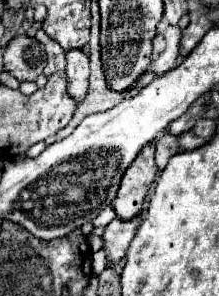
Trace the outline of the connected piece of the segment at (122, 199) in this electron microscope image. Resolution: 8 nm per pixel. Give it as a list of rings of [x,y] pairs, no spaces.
[[[153,143],[141,149],[141,157],[125,171],[119,193],[113,201],[113,209],[121,221],[129,221],[143,211],[149,189],[157,177],[157,165],[153,159]]]

